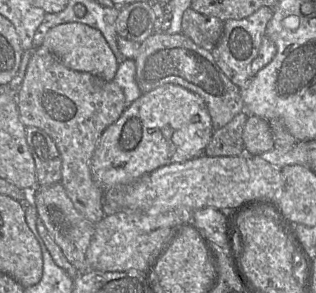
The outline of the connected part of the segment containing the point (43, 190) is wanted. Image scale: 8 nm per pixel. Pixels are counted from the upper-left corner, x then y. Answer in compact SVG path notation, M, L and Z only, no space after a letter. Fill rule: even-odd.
M60 182L49 186L36 187L33 190L33 197L38 218L43 222L69 264L79 273L89 270L87 251L95 232L95 224L75 209Z

